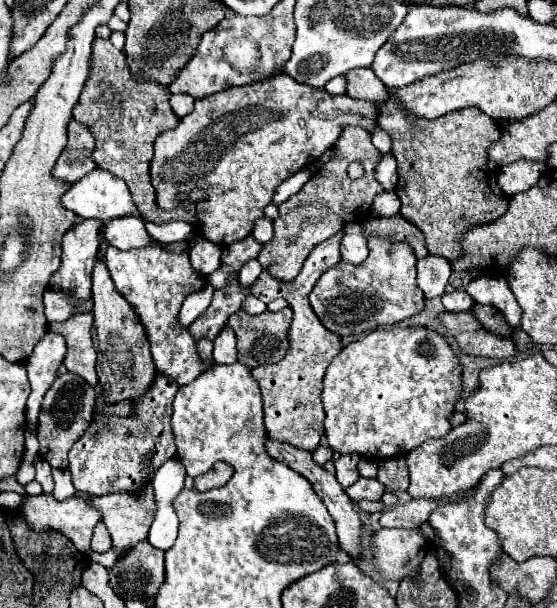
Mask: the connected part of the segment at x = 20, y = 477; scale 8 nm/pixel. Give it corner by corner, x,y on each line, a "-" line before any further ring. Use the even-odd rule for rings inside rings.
22,461
18,471
16,471
16,481
18,481
20,485
26,485
26,483
30,483
30,476
35,476
34,464

